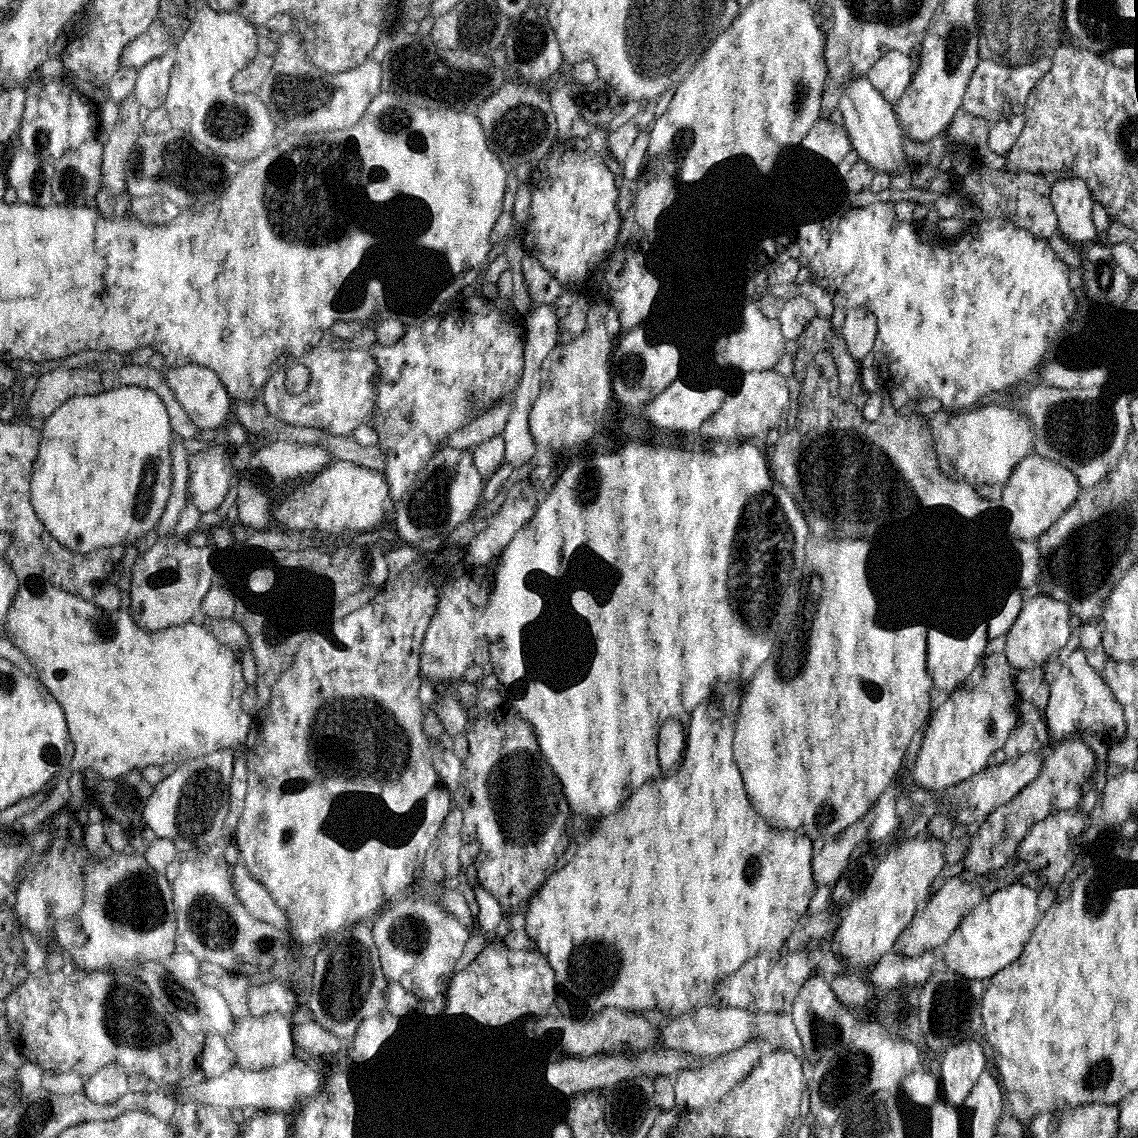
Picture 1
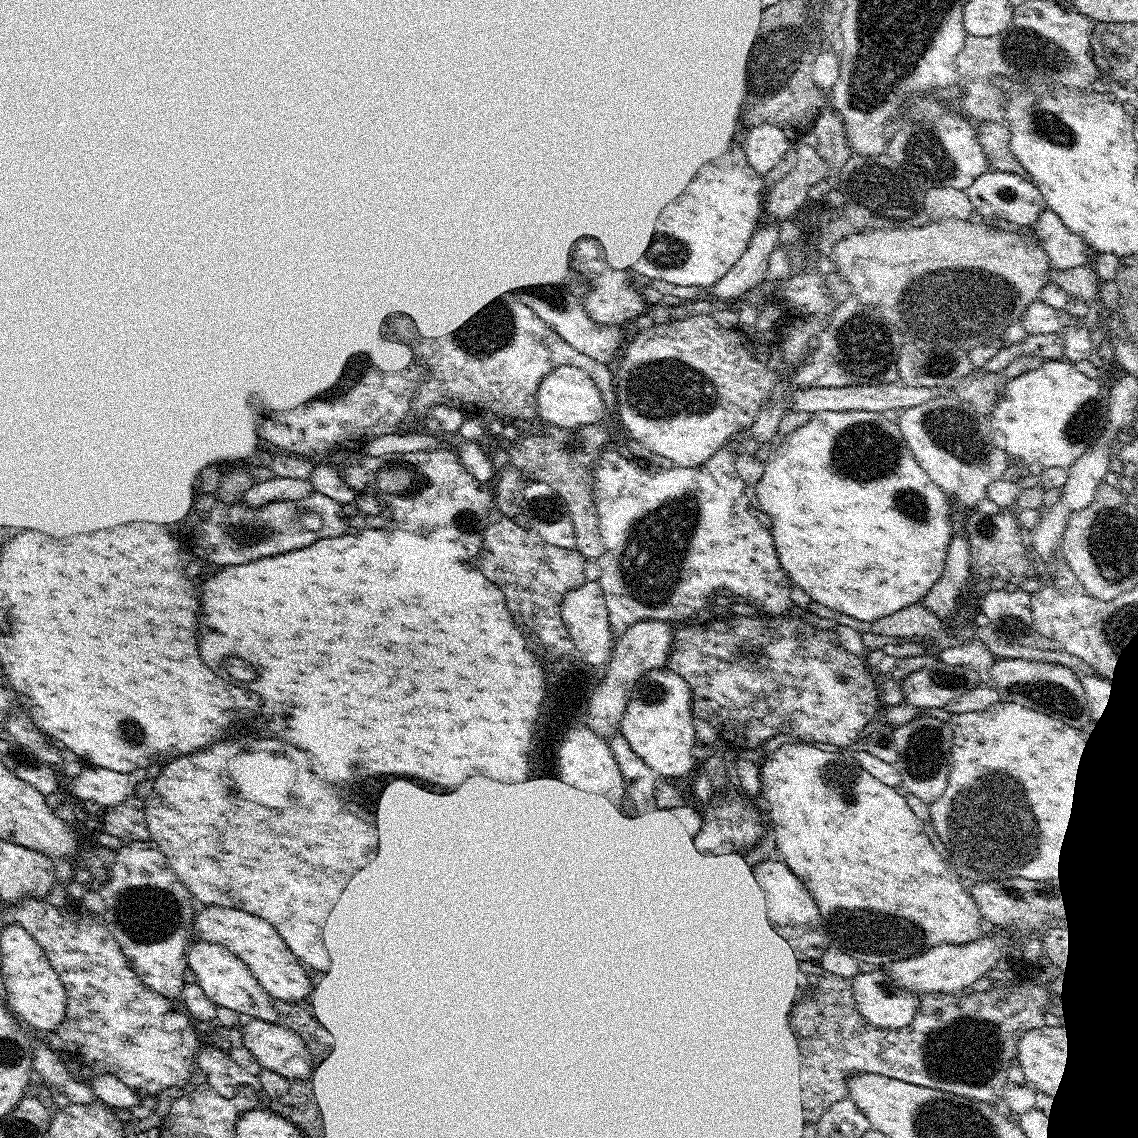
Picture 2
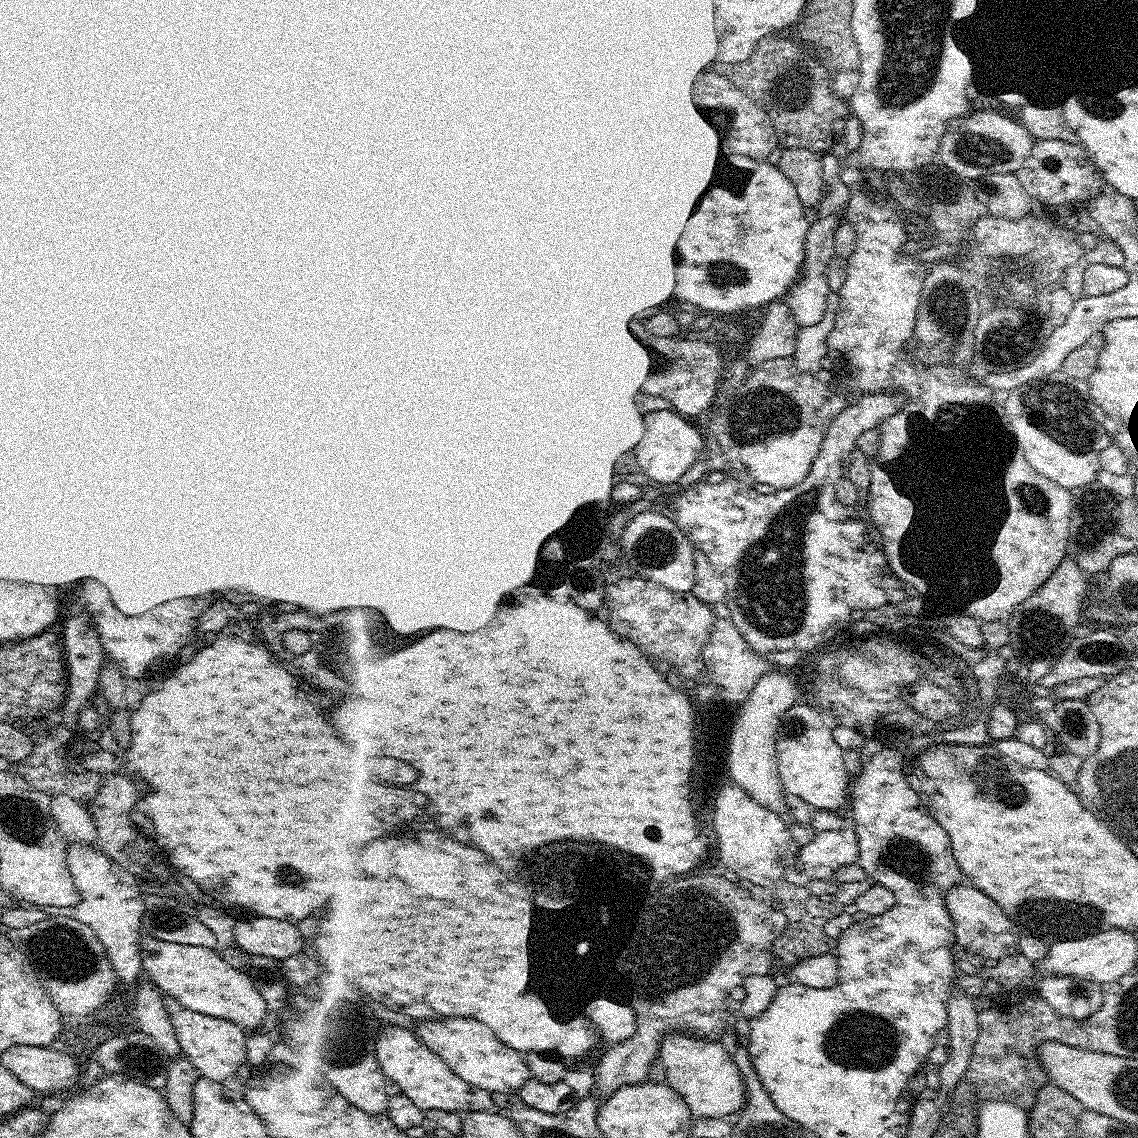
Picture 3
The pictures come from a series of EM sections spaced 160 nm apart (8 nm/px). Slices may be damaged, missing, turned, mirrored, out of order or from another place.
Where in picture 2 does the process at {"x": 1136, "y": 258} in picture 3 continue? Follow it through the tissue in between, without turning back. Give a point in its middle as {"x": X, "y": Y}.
{"x": 1066, "y": 251}

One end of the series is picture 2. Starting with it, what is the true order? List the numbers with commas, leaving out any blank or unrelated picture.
2, 3, 1

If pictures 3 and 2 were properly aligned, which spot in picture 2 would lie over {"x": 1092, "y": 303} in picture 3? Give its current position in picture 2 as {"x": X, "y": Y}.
{"x": 1018, "y": 336}

